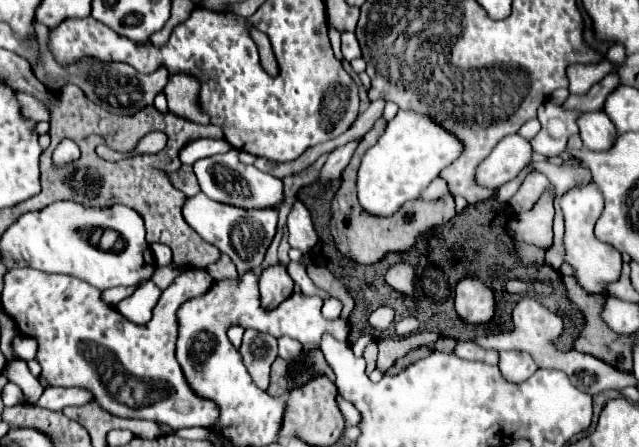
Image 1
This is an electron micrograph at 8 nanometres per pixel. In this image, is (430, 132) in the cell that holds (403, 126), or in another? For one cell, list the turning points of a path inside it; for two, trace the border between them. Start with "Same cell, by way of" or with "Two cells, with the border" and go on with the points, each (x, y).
Same cell, by way of (416, 133)

